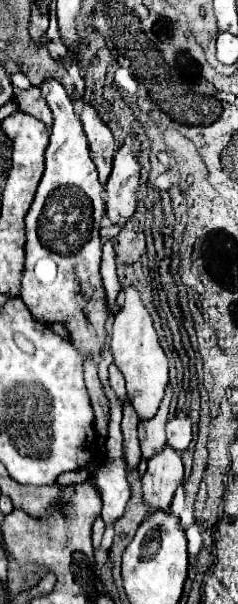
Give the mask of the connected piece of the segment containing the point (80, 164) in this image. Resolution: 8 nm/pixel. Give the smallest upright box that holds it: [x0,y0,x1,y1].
[19,78,111,358]

